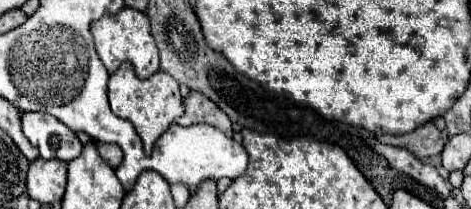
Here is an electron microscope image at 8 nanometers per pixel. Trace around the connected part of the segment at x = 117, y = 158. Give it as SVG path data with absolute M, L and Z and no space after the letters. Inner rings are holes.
M97 143L97 149L105 161L109 161L111 167L119 167L123 161L123 151L115 143Z

